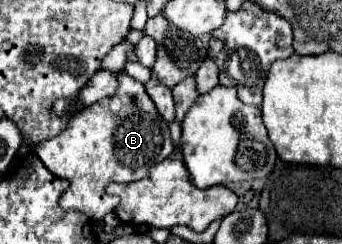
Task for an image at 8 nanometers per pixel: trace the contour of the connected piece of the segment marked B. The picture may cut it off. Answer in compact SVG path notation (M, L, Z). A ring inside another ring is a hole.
M121 72L117 78L119 78L119 88L117 88L115 96L103 98L103 100L95 102L93 106L87 106L85 110L81 110L81 114L77 114L69 120L69 126L65 128L65 132L61 132L59 136L45 140L37 146L37 156L41 158L41 162L55 176L61 176L61 178L71 182L67 192L61 196L59 206L63 210L83 212L93 220L103 220L105 214L113 212L119 205L119 197L111 196L105 192L107 184L111 184L111 182L133 182L135 180L135 168L143 168L143 176L147 176L151 164L155 166L173 154L173 142L169 138L169 126L159 116L153 100L149 100L145 86L137 80L133 80L131 76L127 76L125 72Z

